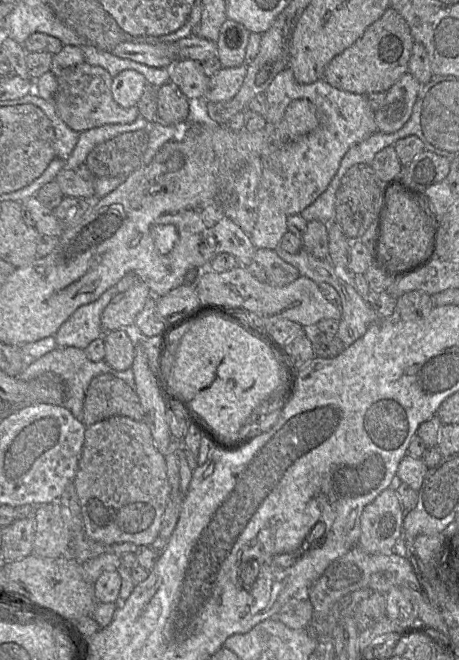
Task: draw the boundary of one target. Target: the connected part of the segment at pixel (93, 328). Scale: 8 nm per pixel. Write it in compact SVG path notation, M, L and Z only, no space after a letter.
M116 286L106 290L96 301L78 308L54 335L57 348L75 347L84 350L95 339L104 335L101 316L110 301L119 294Z

